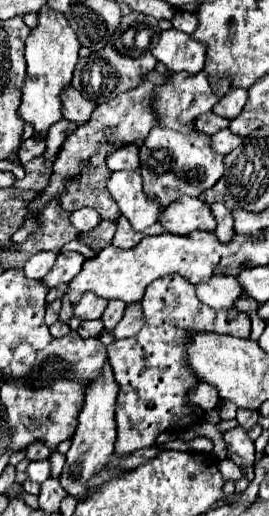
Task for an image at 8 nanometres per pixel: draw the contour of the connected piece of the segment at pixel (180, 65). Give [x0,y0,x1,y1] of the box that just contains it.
[152,28,206,76]

